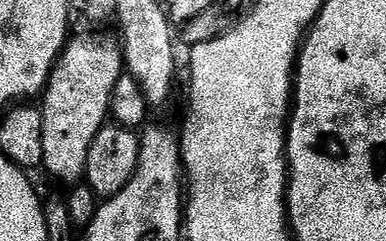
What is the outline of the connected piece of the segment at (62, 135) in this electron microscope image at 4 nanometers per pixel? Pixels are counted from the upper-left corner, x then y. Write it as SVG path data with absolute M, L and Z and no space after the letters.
M88 33L69 38L65 48L60 53L52 75L48 78L42 96L42 153L44 154L45 172L49 171L60 183L75 185L85 178L90 157L90 145L94 137L105 127L110 119L112 94L114 85L118 85L121 75L125 74L124 53L119 42L116 43L108 35Z

